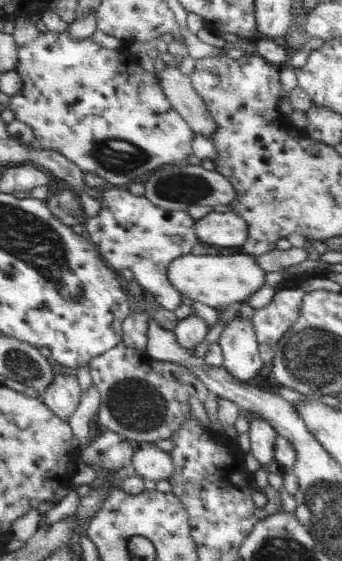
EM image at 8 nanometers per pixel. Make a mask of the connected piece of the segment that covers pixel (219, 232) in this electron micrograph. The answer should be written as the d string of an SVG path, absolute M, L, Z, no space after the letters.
M211 211L203 219L195 221L193 227L199 243L203 241L205 245L217 245L217 247L241 247L247 243L249 229L247 223L243 223L243 217L227 211L227 213L215 213Z

